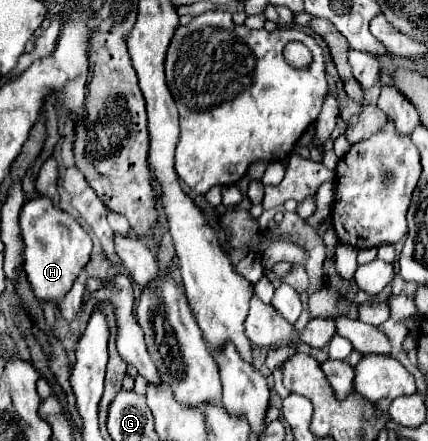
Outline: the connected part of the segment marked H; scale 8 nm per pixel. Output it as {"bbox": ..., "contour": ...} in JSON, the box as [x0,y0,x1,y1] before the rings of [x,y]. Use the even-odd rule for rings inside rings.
{"bbox":[20,195,90,303],"contour":[[[38,195],[24,203],[20,211],[20,229],[24,241],[24,273],[34,297],[40,303],[58,303],[70,291],[82,267],[90,259],[90,237],[68,213],[56,209],[44,195]]]}

